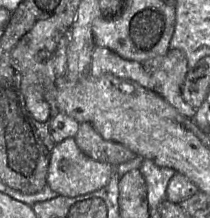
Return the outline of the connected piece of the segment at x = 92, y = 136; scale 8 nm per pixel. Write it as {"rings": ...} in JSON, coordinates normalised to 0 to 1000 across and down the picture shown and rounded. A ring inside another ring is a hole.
{"rings":[[[381,564],[352,638],[405,711],[538,766],[652,720],[638,697],[586,665],[490,638],[424,564]]]}

